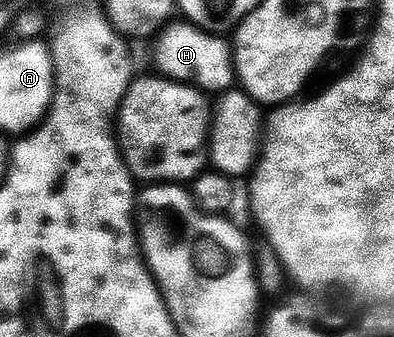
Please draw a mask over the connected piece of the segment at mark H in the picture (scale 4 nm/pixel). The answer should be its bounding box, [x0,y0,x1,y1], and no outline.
[154,23,236,95]

